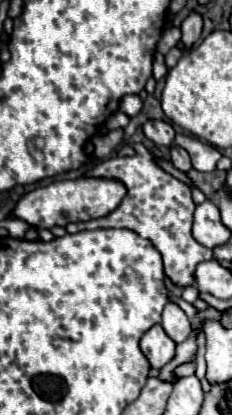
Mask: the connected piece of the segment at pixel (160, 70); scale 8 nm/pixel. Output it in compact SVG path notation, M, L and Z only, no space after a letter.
M155 52L153 70L152 70L153 78L158 81L163 77L165 77L167 72L168 72L168 68L164 62L164 55L162 55L159 52Z

